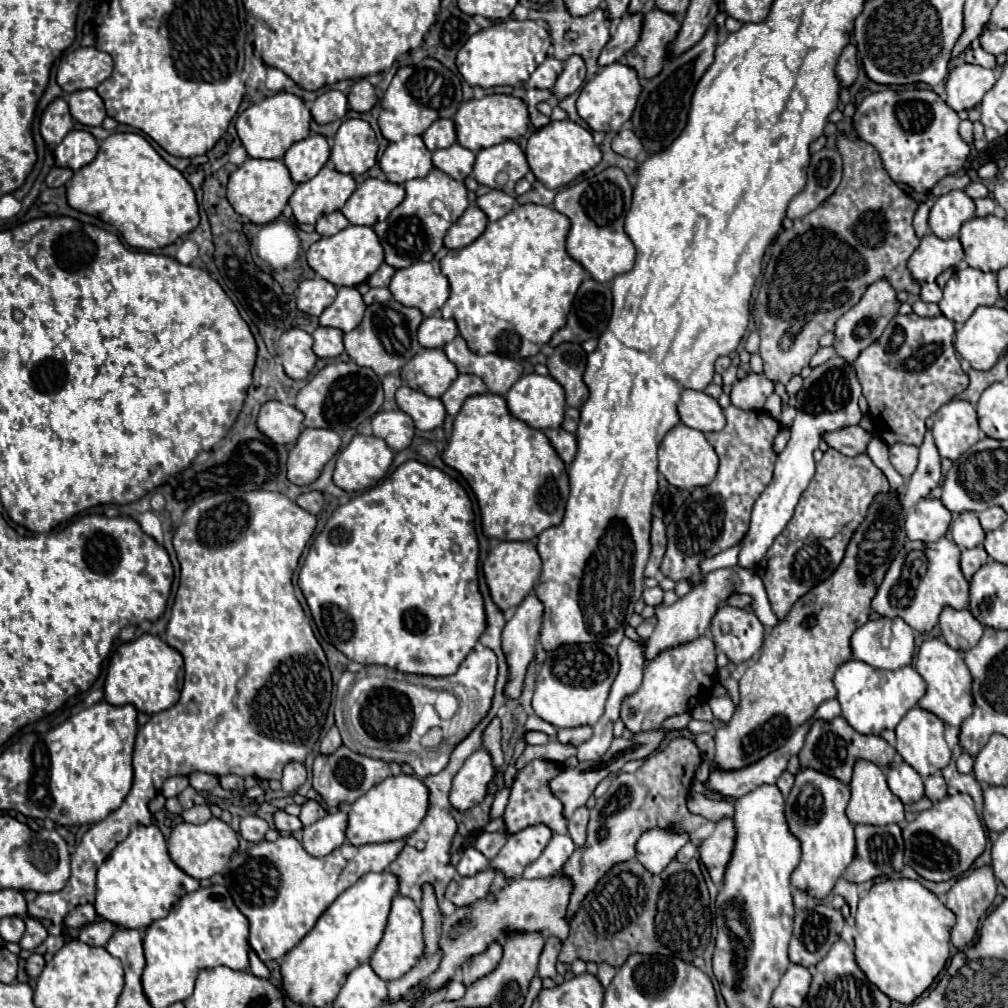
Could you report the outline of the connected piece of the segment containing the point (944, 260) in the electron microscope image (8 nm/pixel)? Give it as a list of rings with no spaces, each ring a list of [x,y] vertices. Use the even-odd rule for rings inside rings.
[[[933,233],[925,235],[919,247],[907,261],[907,269],[917,281],[933,283],[939,273],[949,267],[957,267],[963,261],[963,247],[957,237],[953,239],[939,239]]]

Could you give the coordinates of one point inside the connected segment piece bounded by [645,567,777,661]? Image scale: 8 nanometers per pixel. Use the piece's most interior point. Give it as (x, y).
(680, 623)

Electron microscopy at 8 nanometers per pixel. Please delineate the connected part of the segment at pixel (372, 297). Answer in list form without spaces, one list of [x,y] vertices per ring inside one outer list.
[[[375,287],[375,289],[369,289],[365,295],[363,295],[365,303],[371,305],[371,303],[377,303],[377,301],[389,301],[391,299],[391,291],[387,287]]]

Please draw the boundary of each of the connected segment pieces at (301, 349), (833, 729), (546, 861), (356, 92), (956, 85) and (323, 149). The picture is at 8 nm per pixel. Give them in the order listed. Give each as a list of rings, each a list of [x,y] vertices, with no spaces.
[[[289,329],[277,343],[277,353],[283,361],[283,369],[291,379],[307,379],[315,367],[315,353],[311,349],[313,339],[303,329]]]
[[[837,717],[833,721],[823,721],[817,719],[809,725],[809,731],[805,735],[805,745],[799,751],[799,763],[801,767],[809,767],[815,769],[819,773],[825,773],[829,777],[839,779],[841,783],[849,783],[851,781],[851,773],[853,773],[853,765],[859,759],[867,759],[871,763],[877,763],[879,767],[885,767],[893,761],[895,757],[895,749],[881,737],[881,735],[863,735],[857,733],[843,717]]]
[[[553,835],[549,839],[547,847],[543,849],[541,857],[535,859],[529,867],[525,867],[523,877],[537,879],[537,877],[555,875],[567,863],[567,859],[573,855],[573,851],[575,851],[575,843],[569,835]]]
[[[361,79],[353,85],[351,93],[347,95],[349,99],[349,105],[353,111],[357,113],[365,113],[369,111],[375,103],[377,103],[377,95],[375,95],[375,87],[367,81],[367,79]]]
[[[963,63],[955,67],[945,81],[947,105],[953,111],[973,109],[981,103],[983,95],[993,87],[993,83],[995,83],[995,75],[991,69]]]
[[[311,133],[307,139],[297,141],[289,147],[283,157],[283,163],[291,171],[291,179],[295,183],[309,181],[319,173],[319,169],[329,159],[329,143],[323,135]]]

